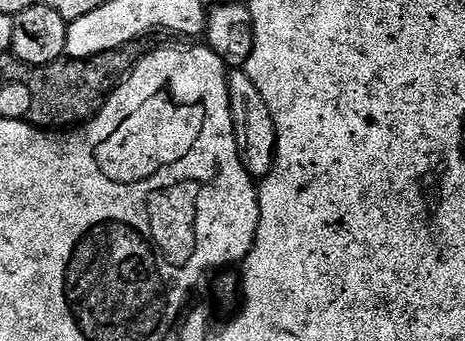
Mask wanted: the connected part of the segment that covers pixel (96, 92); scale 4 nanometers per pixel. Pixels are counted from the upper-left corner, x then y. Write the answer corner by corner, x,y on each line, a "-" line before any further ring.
131,49
106,51
92,59
64,57
47,67
24,66
19,71
21,83
33,93
30,122
44,129
75,129
91,122
107,104
107,98
137,62

